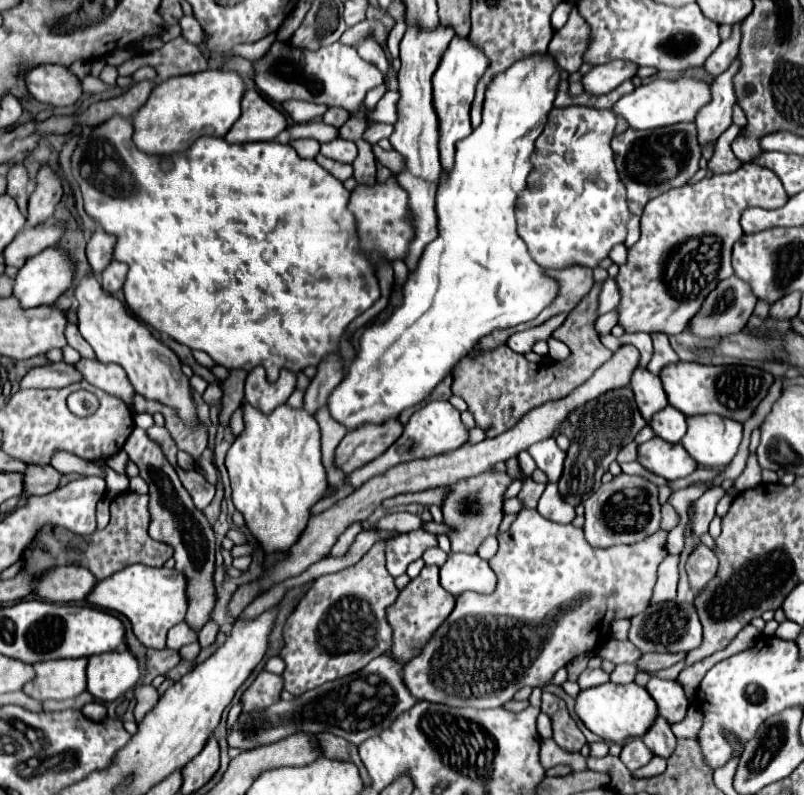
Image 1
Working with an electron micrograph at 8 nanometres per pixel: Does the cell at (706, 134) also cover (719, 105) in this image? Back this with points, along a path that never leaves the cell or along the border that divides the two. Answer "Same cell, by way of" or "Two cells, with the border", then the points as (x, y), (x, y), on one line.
Same cell, by way of (706, 133)

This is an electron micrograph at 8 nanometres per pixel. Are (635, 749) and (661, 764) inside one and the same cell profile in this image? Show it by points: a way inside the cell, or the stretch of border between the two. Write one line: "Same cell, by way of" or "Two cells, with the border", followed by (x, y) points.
Two cells, with the border (632, 772), (647, 765), (654, 756)

